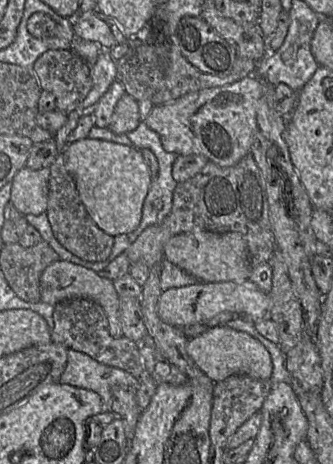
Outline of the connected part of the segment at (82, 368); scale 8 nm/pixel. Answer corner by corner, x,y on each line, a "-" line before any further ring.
69,349
59,383
96,392
102,398
105,411
109,411
112,387
128,387
134,391
140,381
125,370
102,364
87,354

